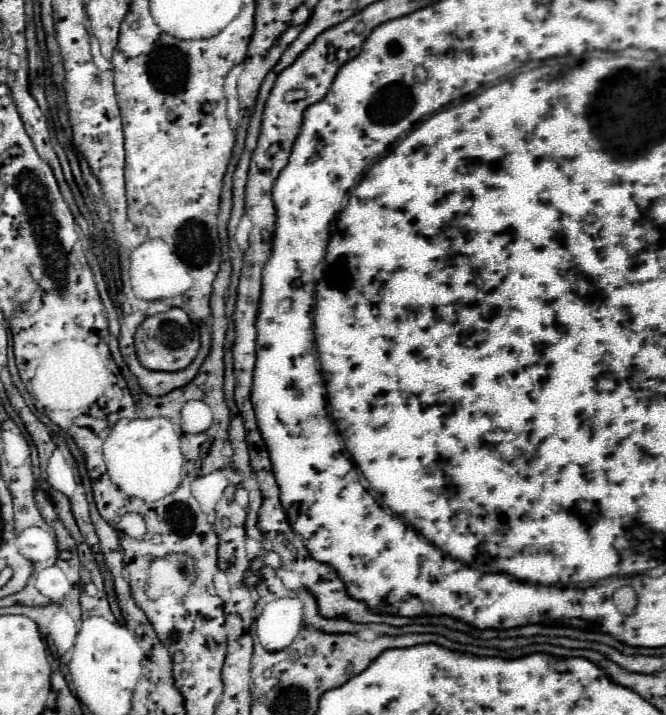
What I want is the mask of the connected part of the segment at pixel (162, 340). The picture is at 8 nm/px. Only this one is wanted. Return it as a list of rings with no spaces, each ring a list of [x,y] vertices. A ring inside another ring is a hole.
[[[170,308],[164,314],[148,316],[138,326],[134,334],[134,342],[136,342],[136,356],[144,368],[176,372],[176,370],[188,368],[190,362],[196,358],[200,348],[200,334],[182,308]]]

